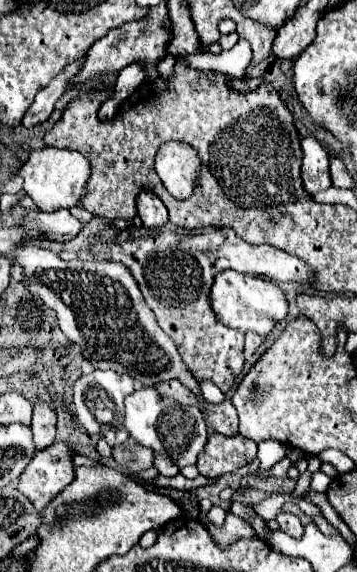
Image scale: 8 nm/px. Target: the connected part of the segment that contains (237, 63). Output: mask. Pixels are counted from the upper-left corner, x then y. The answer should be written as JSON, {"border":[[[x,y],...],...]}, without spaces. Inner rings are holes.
{"border":[[[238,40],[230,50],[224,50],[220,54],[180,54],[178,60],[184,62],[186,66],[194,70],[212,70],[212,72],[222,72],[234,78],[242,78],[246,66],[250,64],[252,50],[246,40]]]}

